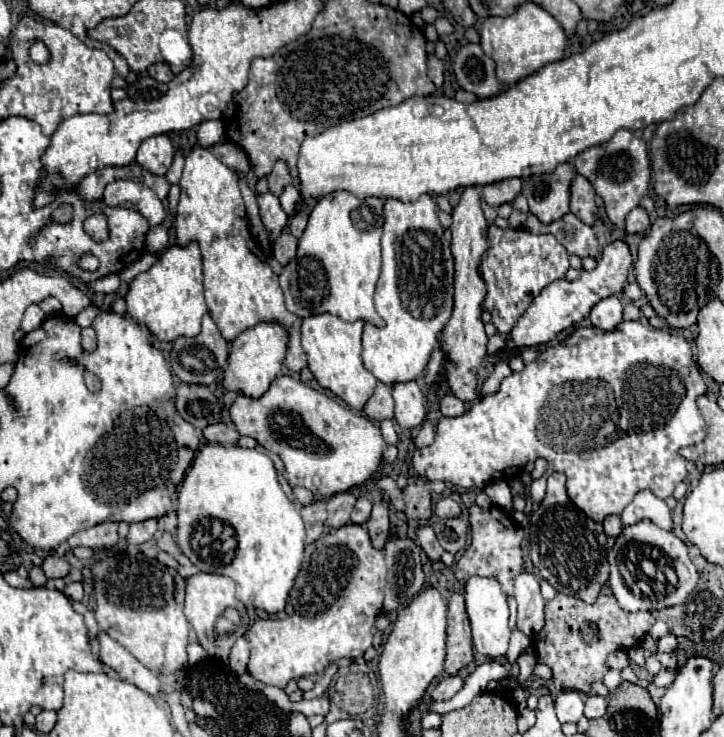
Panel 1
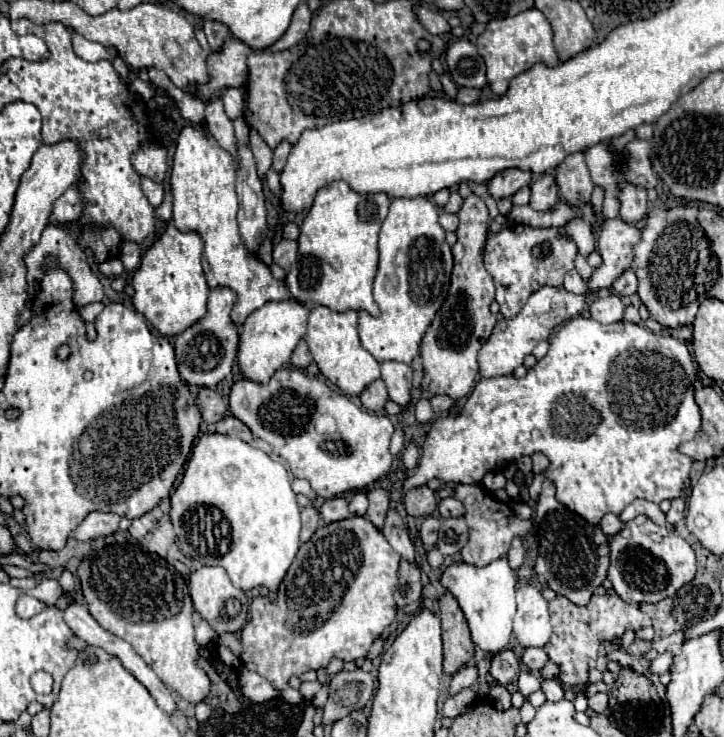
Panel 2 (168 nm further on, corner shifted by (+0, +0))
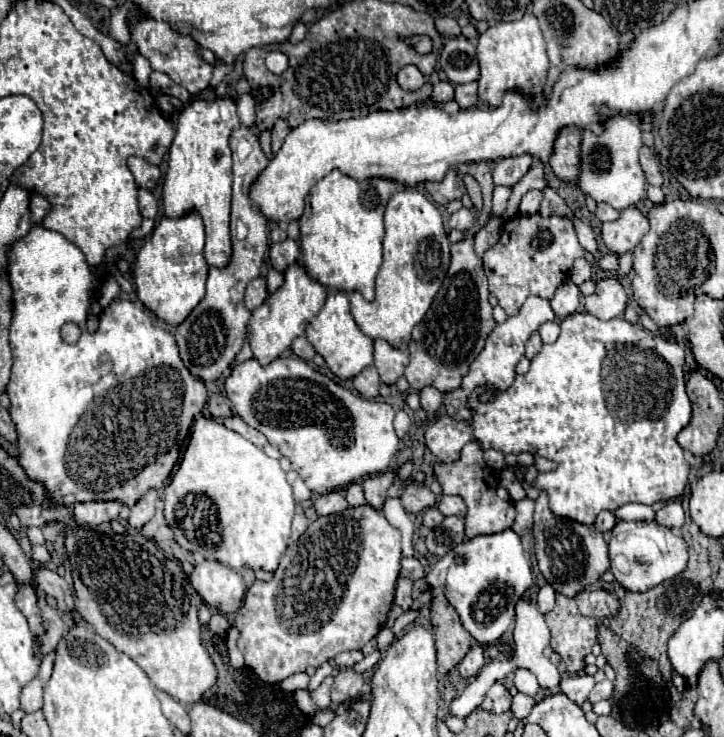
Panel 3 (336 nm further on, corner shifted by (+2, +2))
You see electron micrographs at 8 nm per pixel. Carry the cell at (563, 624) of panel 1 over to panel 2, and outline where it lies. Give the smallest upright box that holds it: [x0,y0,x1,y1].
[544,594,650,686]

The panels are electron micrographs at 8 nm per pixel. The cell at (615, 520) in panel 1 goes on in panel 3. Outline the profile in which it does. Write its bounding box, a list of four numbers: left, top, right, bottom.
[594,512,616,532]

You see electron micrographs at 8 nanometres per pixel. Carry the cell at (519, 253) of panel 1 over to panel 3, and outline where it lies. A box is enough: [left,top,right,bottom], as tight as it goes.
[482,214,586,316]

